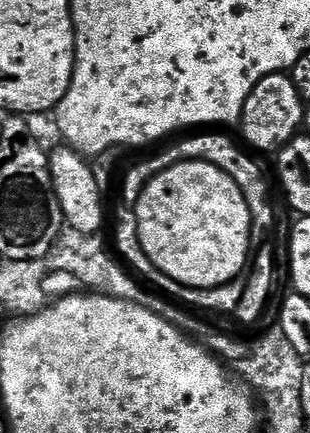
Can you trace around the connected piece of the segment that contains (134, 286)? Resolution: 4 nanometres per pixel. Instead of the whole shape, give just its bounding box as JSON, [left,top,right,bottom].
[43,228,190,327]

